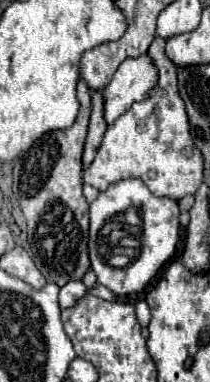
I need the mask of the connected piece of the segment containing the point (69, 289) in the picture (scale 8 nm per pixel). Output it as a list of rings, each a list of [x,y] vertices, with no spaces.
[[[69,282],[59,292],[59,306],[63,310],[65,308],[73,308],[85,294],[87,294],[87,288],[85,288],[83,282]]]

